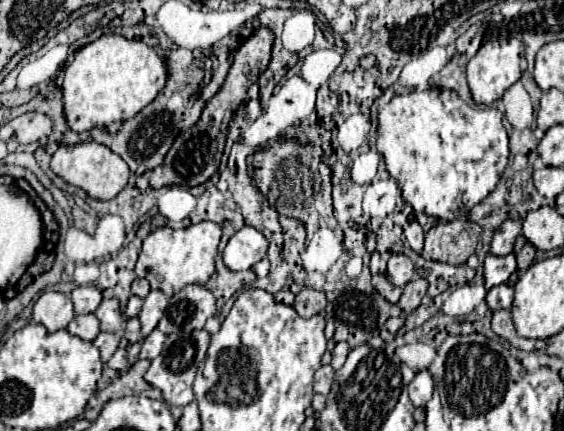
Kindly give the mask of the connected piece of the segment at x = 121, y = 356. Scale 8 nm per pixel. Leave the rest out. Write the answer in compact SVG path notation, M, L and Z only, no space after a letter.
M118 349L112 357L110 357L110 361L106 363L106 367L110 367L110 369L114 369L114 371L118 371L118 373L122 373L122 371L126 371L128 367L130 367L130 363L128 363L128 353L126 353L126 349Z

